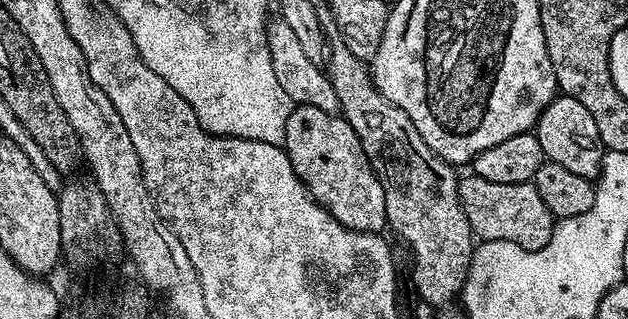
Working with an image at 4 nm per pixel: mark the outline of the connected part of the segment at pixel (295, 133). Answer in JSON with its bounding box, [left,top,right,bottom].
[282,105,388,234]

